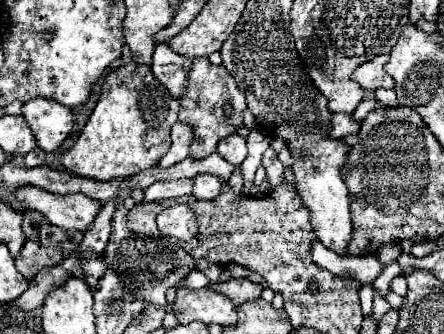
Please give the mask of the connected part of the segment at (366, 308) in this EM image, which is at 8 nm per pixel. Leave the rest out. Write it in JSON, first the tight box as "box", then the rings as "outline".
{"box":[361,284,373,318],"outline":[[[363,284],[361,286],[361,308],[363,308],[365,318],[371,316],[371,304],[373,304],[373,288],[369,284]]]}

